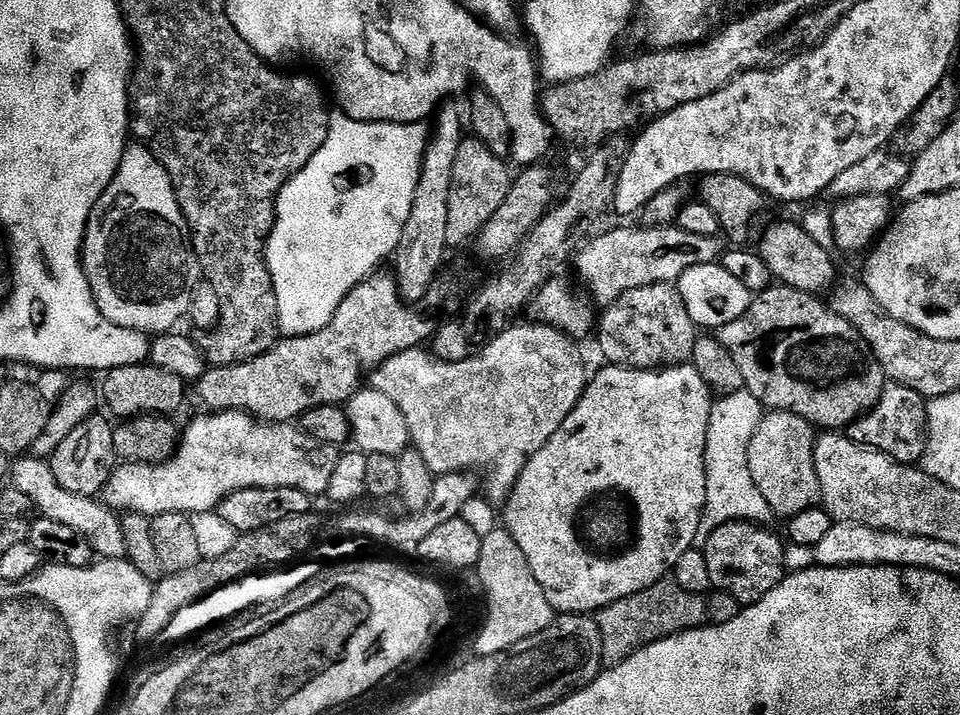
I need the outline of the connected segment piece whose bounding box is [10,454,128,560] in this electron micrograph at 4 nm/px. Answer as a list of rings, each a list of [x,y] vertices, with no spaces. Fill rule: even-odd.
[[[31,454],[17,459],[10,468],[10,484],[22,494],[26,494],[26,498],[30,498],[33,509],[43,519],[62,522],[62,526],[70,526],[70,530],[77,532],[100,560],[123,560],[127,557],[121,517],[99,499],[62,490],[47,459],[37,459]]]

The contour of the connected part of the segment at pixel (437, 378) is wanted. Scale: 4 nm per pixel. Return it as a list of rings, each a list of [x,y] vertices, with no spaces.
[[[543,322],[527,323],[507,327],[465,361],[446,362],[420,348],[411,348],[396,353],[371,373],[370,386],[378,394],[386,394],[406,418],[411,447],[426,458],[429,470],[436,476],[445,476],[451,472],[472,474],[477,471],[475,468],[484,468],[482,492],[496,506],[507,500],[529,458],[538,454],[566,422],[590,379],[590,372],[584,369],[584,356],[576,345],[579,343],[573,337]]]

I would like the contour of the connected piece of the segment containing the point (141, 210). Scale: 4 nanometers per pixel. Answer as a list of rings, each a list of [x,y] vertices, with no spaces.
[[[139,146],[125,147],[124,157],[118,166],[118,170],[114,174],[114,178],[110,182],[110,186],[106,186],[106,190],[98,198],[98,202],[94,206],[94,210],[88,219],[88,225],[84,231],[82,263],[84,265],[84,273],[88,279],[88,285],[92,287],[92,296],[96,300],[98,310],[111,324],[117,324],[122,328],[129,328],[135,332],[143,332],[145,334],[163,334],[173,331],[173,329],[179,325],[176,323],[178,323],[180,319],[183,321],[185,317],[187,317],[194,290],[197,284],[201,283],[202,280],[200,263],[196,257],[196,251],[193,250],[190,243],[188,224],[184,220],[184,216],[181,214],[180,207],[176,201],[174,182],[170,178],[170,174],[166,174],[164,167],[160,165],[145,148]]]

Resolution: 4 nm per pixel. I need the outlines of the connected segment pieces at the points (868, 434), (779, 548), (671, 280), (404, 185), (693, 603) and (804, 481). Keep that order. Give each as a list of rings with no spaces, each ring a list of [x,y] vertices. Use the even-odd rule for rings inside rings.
[[[888,386],[880,400],[853,424],[848,425],[846,435],[863,448],[873,448],[900,464],[919,465],[924,459],[924,445],[928,442],[928,406],[925,397],[903,386]]]
[[[735,520],[723,524],[708,535],[706,546],[702,549],[706,567],[710,570],[712,588],[730,594],[740,605],[756,604],[774,586],[778,586],[786,575],[784,563],[785,545],[767,527]]]
[[[675,226],[639,227],[616,228],[613,232],[604,232],[592,241],[588,240],[575,253],[576,272],[581,282],[588,287],[587,295],[597,305],[613,304],[622,298],[622,294],[638,290],[638,286],[676,284],[680,276],[686,274],[686,270],[703,264],[714,264],[721,259],[721,241],[717,237],[686,234],[686,230]]]
[[[340,114],[328,126],[326,142],[314,158],[296,175],[294,182],[281,192],[276,204],[278,223],[268,235],[266,259],[268,273],[278,302],[280,332],[285,337],[309,336],[342,306],[342,298],[377,271],[380,263],[395,253],[402,238],[402,226],[410,218],[424,152],[428,148],[430,128],[427,123],[386,124],[352,120]]]
[[[674,578],[659,580],[654,582],[654,586],[646,586],[646,590],[630,594],[630,598],[618,598],[618,602],[595,613],[594,619],[602,642],[600,659],[608,666],[621,664],[626,662],[626,658],[654,642],[705,627],[707,618],[704,596],[682,590],[682,586],[678,586]]]
[[[772,410],[765,415],[758,430],[754,430],[754,438],[750,438],[750,474],[758,490],[762,490],[762,498],[766,498],[777,517],[797,516],[802,510],[813,507],[820,499],[820,483],[812,453],[812,432],[813,425],[798,414]]]

